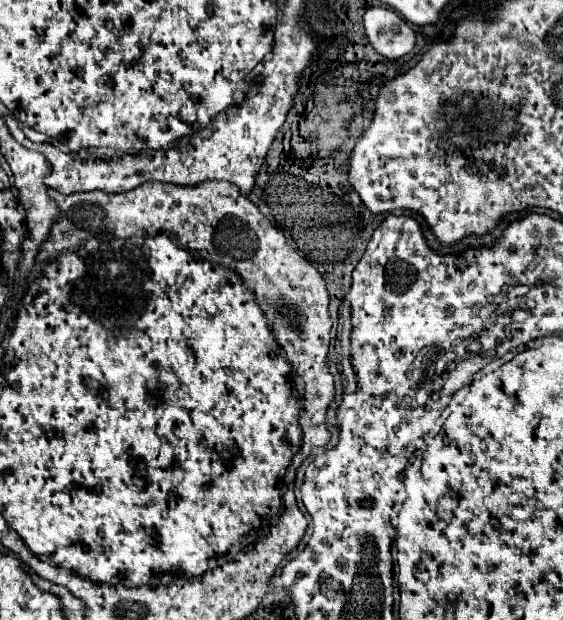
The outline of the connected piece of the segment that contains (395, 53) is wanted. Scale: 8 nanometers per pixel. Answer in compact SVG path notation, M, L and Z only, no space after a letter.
M370 7L364 13L364 33L370 45L386 59L398 59L412 51L414 31L386 7Z

